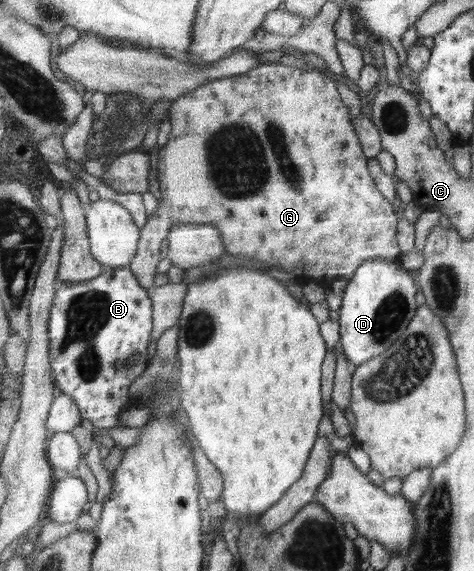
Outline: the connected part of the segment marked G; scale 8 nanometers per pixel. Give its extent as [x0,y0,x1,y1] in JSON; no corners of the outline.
[129,62,402,290]

